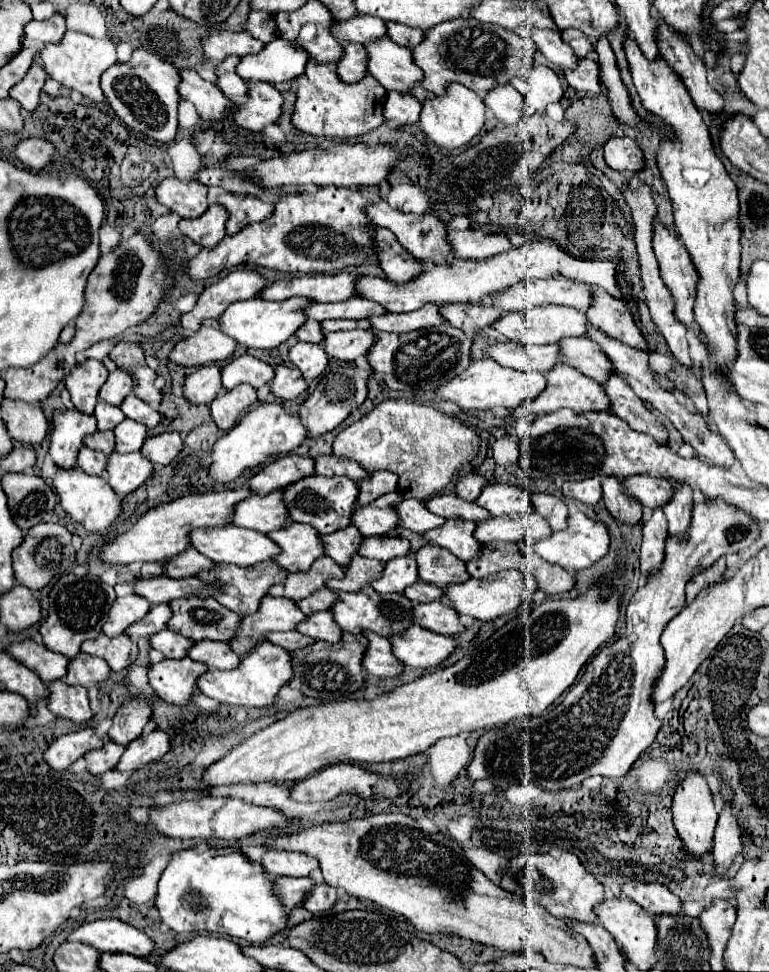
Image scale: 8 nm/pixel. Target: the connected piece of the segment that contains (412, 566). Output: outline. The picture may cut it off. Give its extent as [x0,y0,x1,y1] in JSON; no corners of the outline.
[371,556,417,592]

